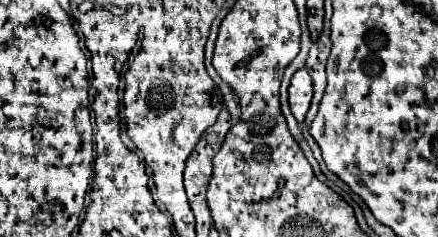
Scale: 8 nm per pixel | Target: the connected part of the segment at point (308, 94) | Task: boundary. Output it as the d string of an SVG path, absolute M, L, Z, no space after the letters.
M299 69L289 85L289 107L299 123L303 123L313 97L313 81L305 69Z

